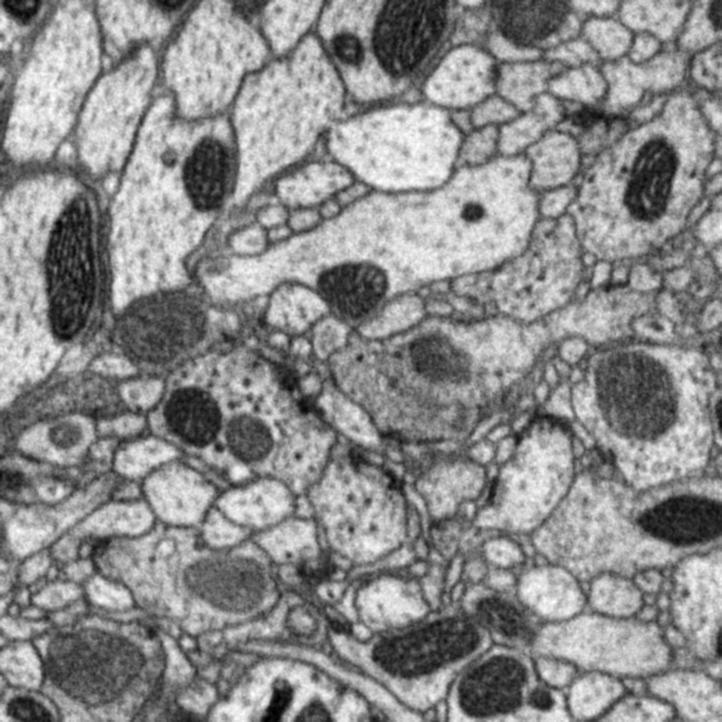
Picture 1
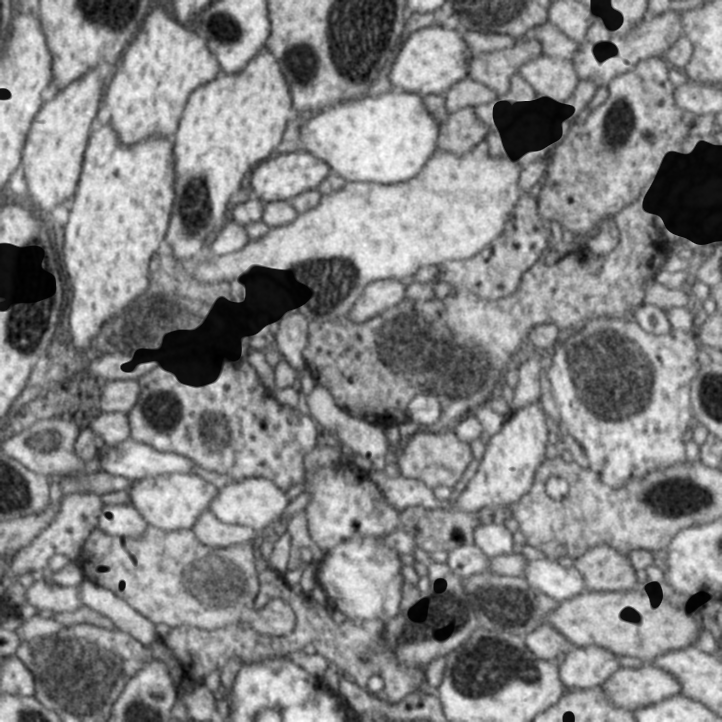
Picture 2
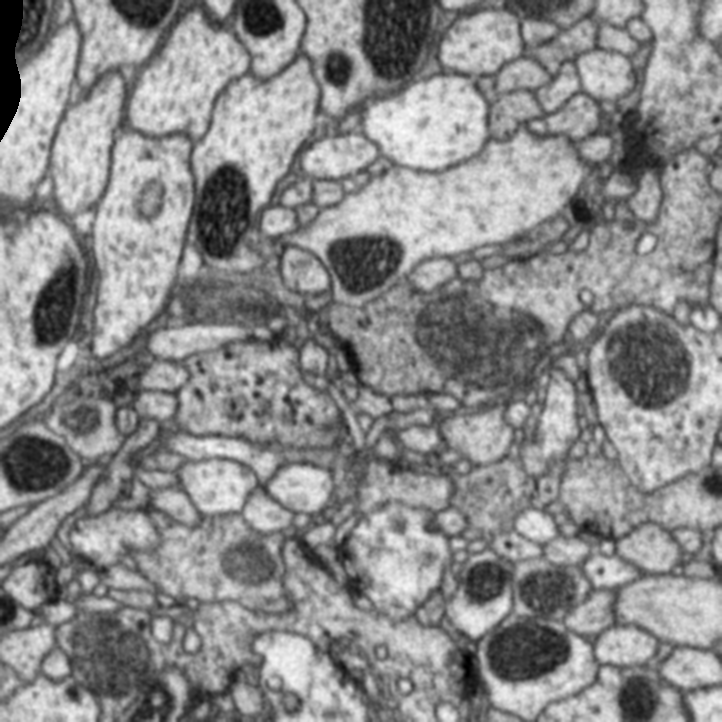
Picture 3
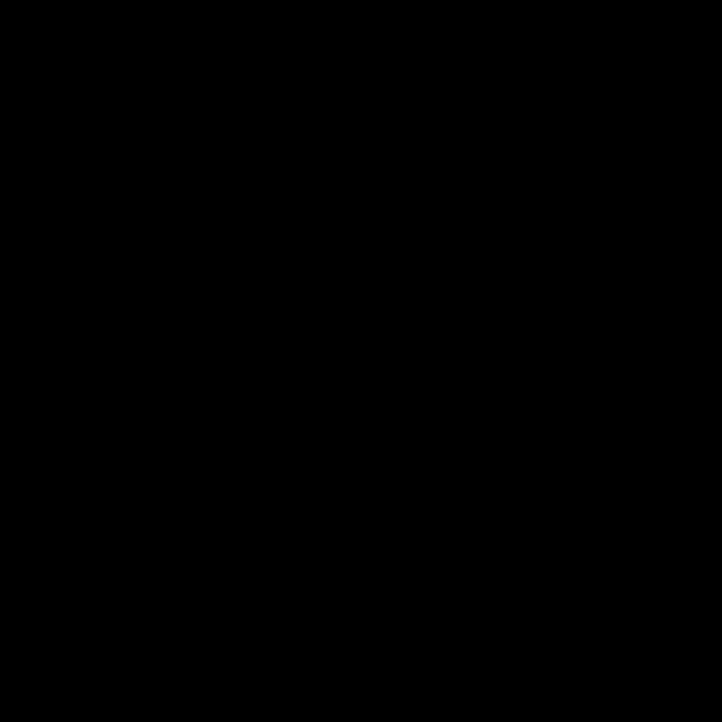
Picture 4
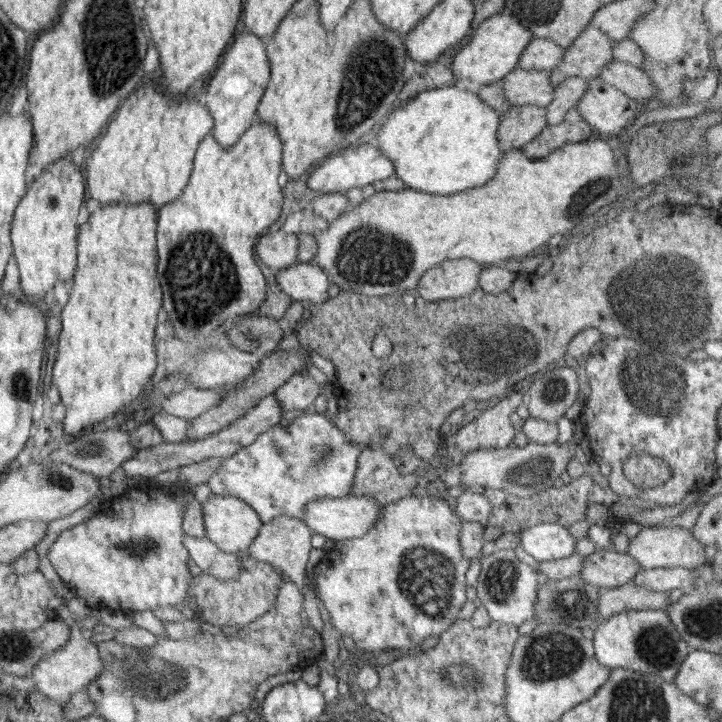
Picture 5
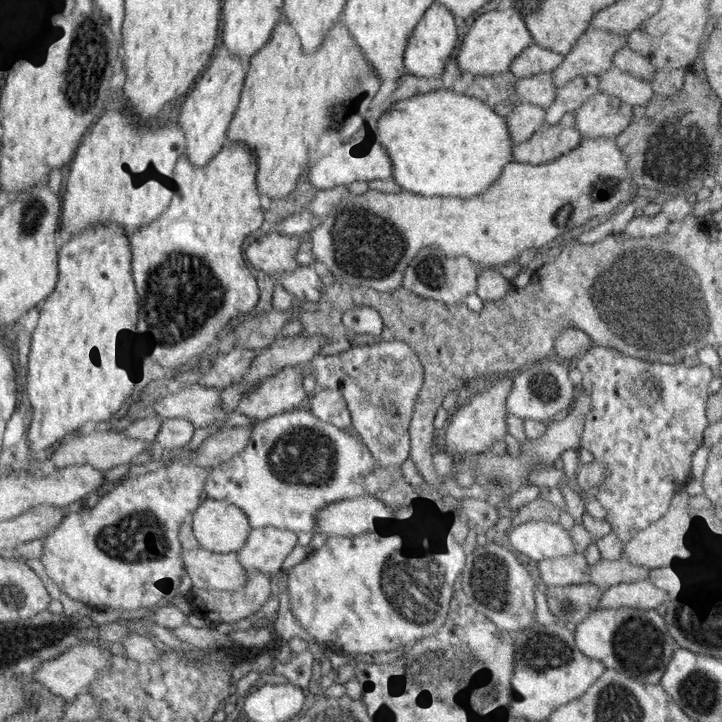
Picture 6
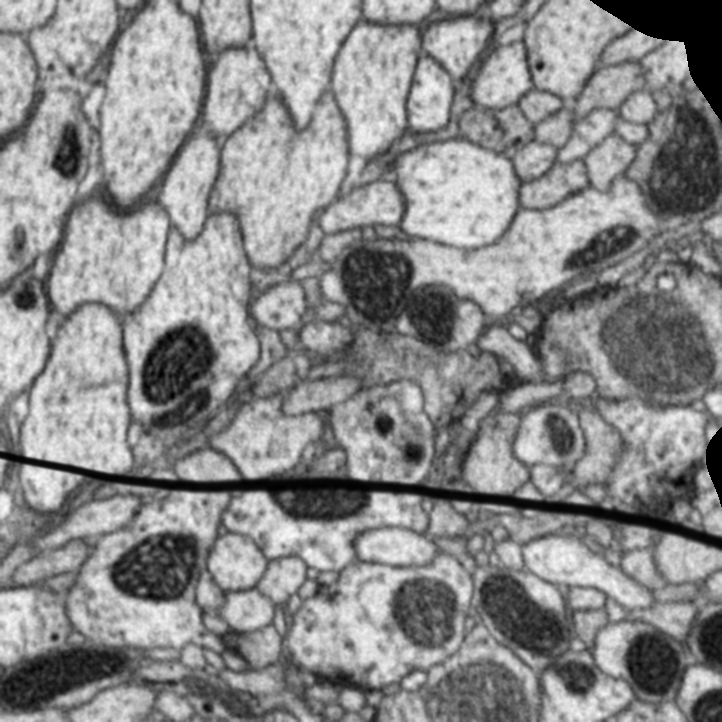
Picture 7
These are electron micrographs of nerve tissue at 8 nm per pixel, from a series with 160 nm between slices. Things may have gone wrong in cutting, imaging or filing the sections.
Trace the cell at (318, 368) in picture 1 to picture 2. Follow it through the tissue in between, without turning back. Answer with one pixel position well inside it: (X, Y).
(369, 440)

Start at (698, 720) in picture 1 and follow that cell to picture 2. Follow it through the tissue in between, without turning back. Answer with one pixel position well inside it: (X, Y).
(704, 678)

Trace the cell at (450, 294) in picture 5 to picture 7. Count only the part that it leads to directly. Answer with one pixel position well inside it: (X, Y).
(435, 315)

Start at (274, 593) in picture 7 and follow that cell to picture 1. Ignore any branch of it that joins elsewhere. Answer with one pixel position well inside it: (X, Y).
(219, 533)

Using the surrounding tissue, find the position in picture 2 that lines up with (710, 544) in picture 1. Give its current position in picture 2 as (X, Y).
(680, 519)

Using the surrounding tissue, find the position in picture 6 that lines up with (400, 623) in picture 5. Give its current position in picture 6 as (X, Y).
(374, 623)

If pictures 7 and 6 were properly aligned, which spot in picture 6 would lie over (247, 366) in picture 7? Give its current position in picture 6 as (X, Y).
(254, 312)

